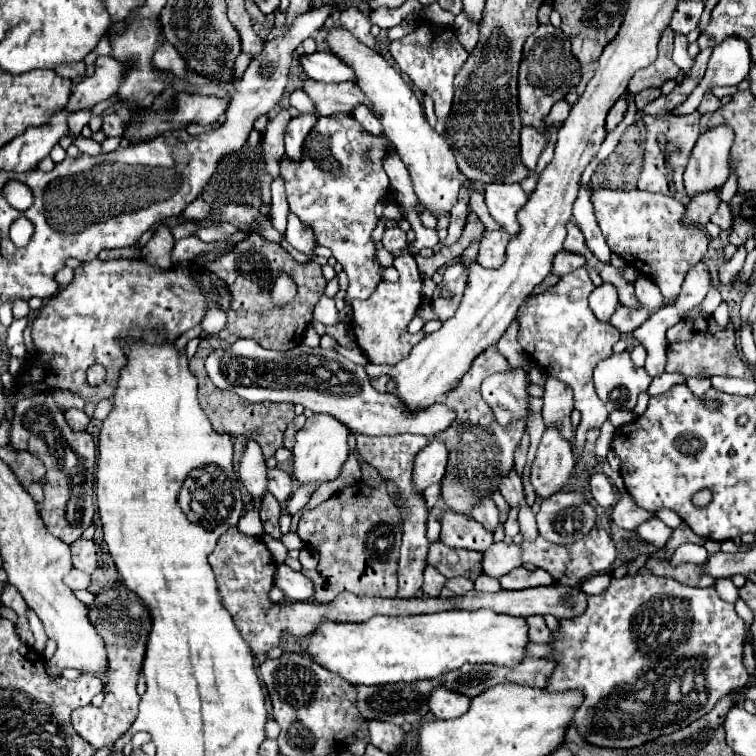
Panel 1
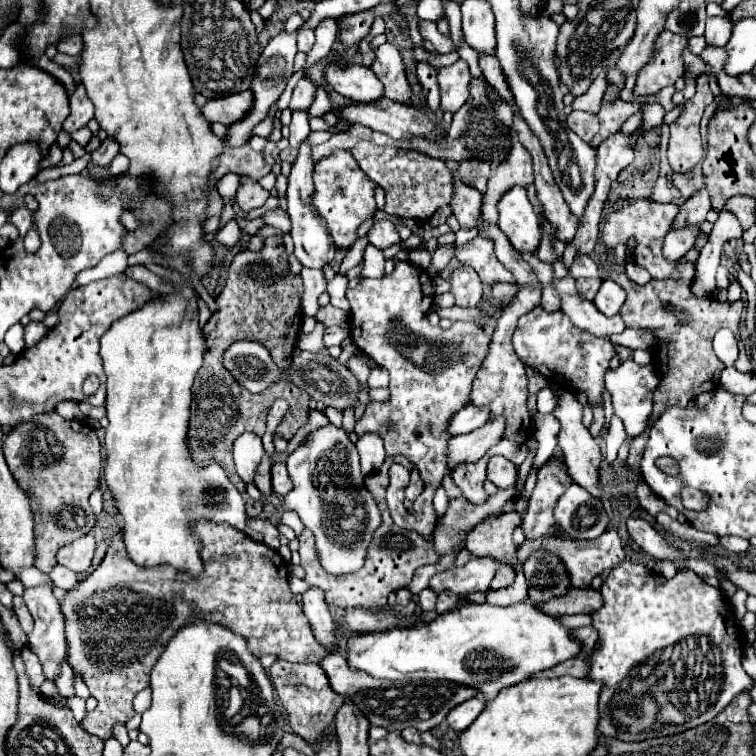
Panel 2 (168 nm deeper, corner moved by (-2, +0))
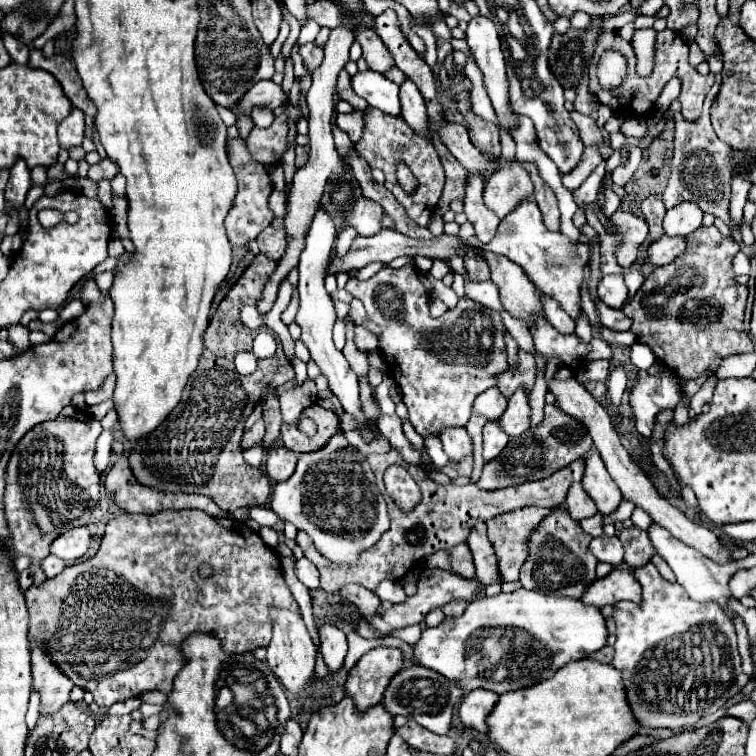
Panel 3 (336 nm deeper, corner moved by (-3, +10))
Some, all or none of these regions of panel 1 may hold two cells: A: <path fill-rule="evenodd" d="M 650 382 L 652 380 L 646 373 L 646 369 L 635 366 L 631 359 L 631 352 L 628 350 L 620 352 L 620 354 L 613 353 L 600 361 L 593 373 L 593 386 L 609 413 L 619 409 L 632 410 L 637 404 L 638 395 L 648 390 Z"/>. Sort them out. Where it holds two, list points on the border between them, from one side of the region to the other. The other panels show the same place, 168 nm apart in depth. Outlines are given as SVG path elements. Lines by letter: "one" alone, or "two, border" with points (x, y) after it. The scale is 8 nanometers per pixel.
A: one

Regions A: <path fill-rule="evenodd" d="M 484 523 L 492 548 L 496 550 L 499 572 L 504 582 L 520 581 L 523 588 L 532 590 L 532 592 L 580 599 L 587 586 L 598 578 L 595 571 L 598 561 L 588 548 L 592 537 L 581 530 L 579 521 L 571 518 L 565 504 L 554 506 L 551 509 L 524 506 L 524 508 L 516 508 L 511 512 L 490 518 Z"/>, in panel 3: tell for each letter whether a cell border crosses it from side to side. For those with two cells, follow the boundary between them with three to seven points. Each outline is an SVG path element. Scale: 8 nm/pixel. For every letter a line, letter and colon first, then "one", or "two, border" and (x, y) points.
A: two, border (550, 509), (527, 537), (526, 557), (519, 568), (520, 580)

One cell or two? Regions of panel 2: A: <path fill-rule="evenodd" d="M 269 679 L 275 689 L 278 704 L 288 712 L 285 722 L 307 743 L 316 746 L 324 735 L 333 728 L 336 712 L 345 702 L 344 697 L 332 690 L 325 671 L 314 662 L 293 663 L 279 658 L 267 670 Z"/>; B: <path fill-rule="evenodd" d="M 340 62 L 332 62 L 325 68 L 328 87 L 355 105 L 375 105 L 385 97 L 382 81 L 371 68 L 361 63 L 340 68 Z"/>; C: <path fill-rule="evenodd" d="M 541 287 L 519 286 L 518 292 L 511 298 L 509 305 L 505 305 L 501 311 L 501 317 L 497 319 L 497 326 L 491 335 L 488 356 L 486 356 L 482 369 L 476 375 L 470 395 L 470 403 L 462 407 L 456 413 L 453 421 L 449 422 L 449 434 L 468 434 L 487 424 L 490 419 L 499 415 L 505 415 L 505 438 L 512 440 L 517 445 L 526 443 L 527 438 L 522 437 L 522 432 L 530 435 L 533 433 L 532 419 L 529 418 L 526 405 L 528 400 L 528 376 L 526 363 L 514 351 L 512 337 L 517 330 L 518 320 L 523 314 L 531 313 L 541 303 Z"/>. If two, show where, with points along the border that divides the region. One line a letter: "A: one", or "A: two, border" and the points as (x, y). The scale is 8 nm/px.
A: one
B: one
C: two, border (470, 403), (487, 405), (491, 418)

